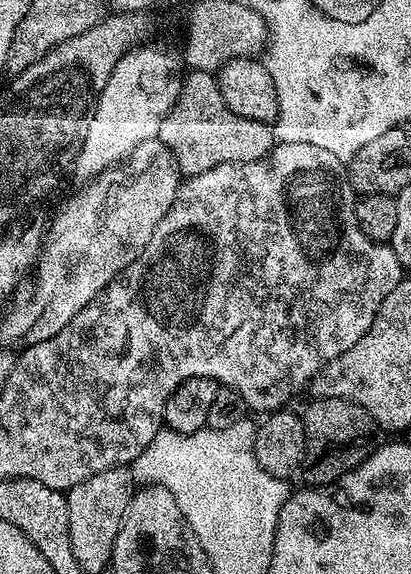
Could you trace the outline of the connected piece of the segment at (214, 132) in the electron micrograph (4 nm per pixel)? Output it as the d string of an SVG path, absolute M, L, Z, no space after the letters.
M192 72L183 79L174 122L171 117L164 118L160 132L168 131L173 124L177 128L175 144L170 147L173 156L184 158L188 170L199 170L200 173L222 164L237 166L240 162L256 162L268 155L274 145L273 127L230 112L220 95L217 79L206 72Z

